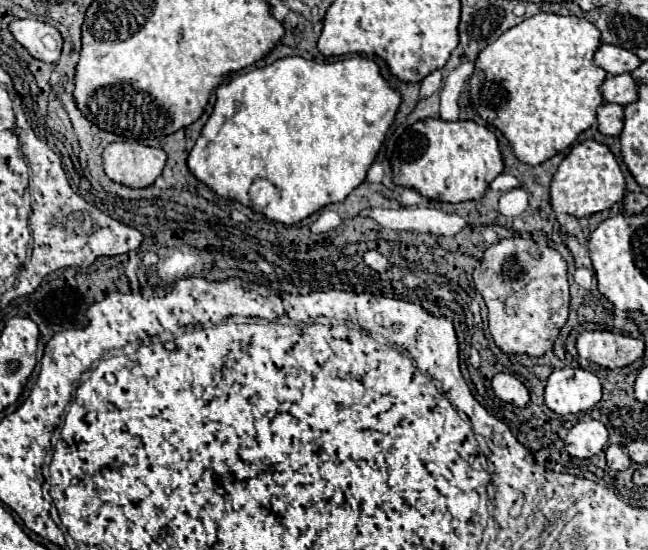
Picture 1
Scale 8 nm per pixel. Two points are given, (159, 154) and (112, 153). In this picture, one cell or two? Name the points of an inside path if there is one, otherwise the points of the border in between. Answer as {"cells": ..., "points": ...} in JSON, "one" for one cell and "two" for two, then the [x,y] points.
{"cells":"one","points":[[140,149]]}

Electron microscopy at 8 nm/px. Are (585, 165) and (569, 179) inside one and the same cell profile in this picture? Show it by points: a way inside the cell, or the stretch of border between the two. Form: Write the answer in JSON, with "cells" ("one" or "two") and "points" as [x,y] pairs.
{"cells":"one","points":[[582,173]]}

